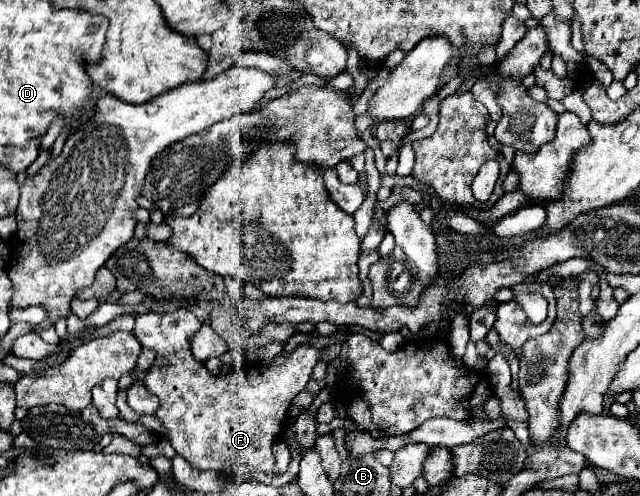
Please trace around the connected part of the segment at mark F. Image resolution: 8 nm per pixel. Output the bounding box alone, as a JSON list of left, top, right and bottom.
[134,309,320,477]

